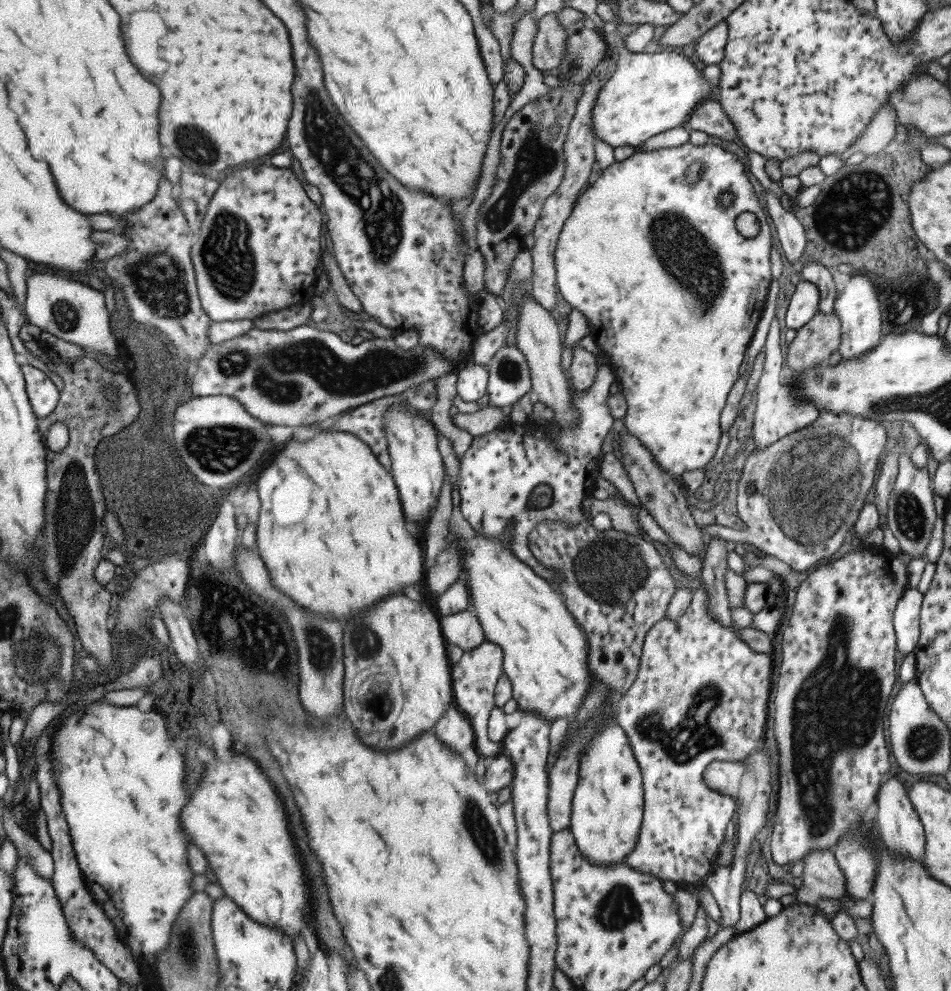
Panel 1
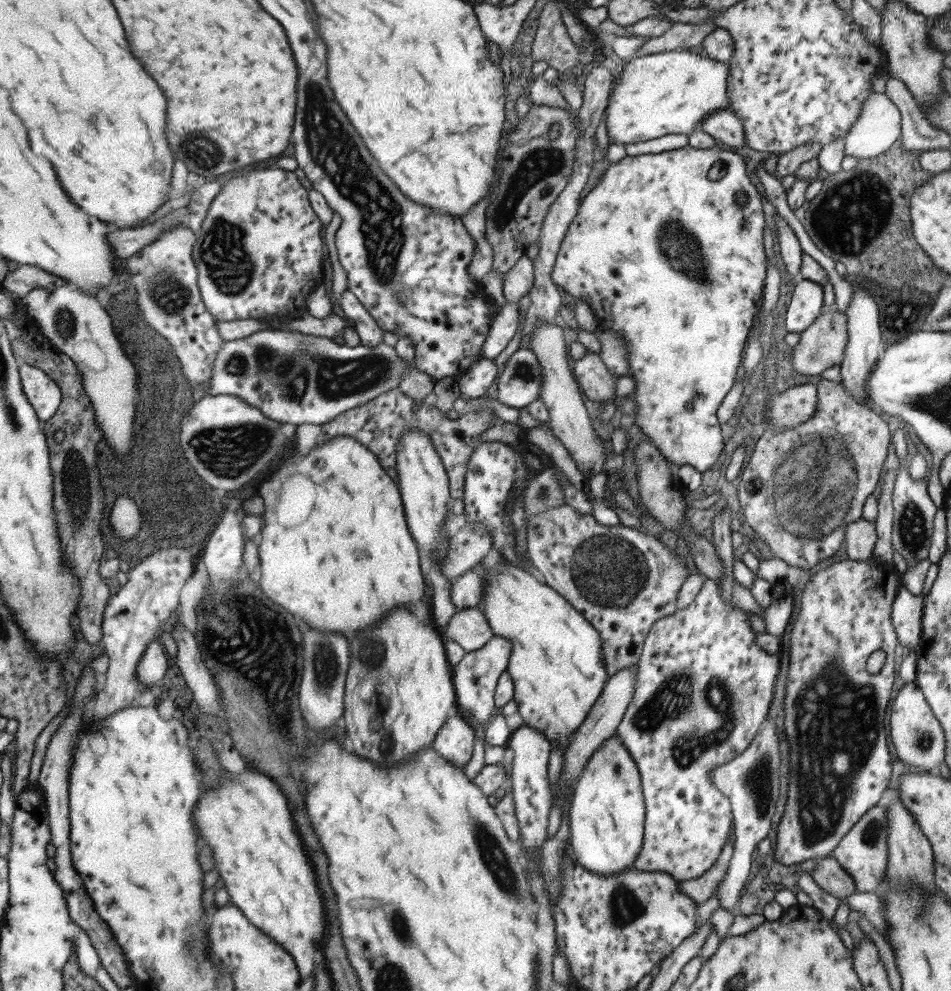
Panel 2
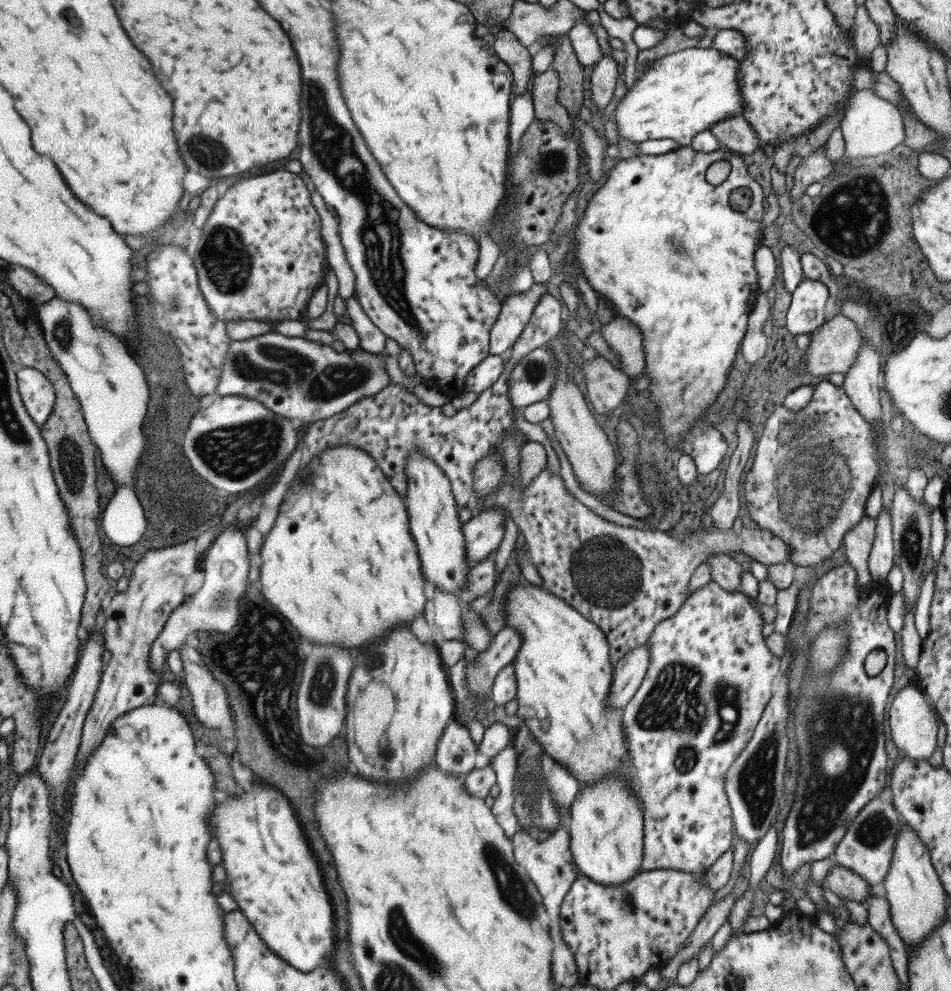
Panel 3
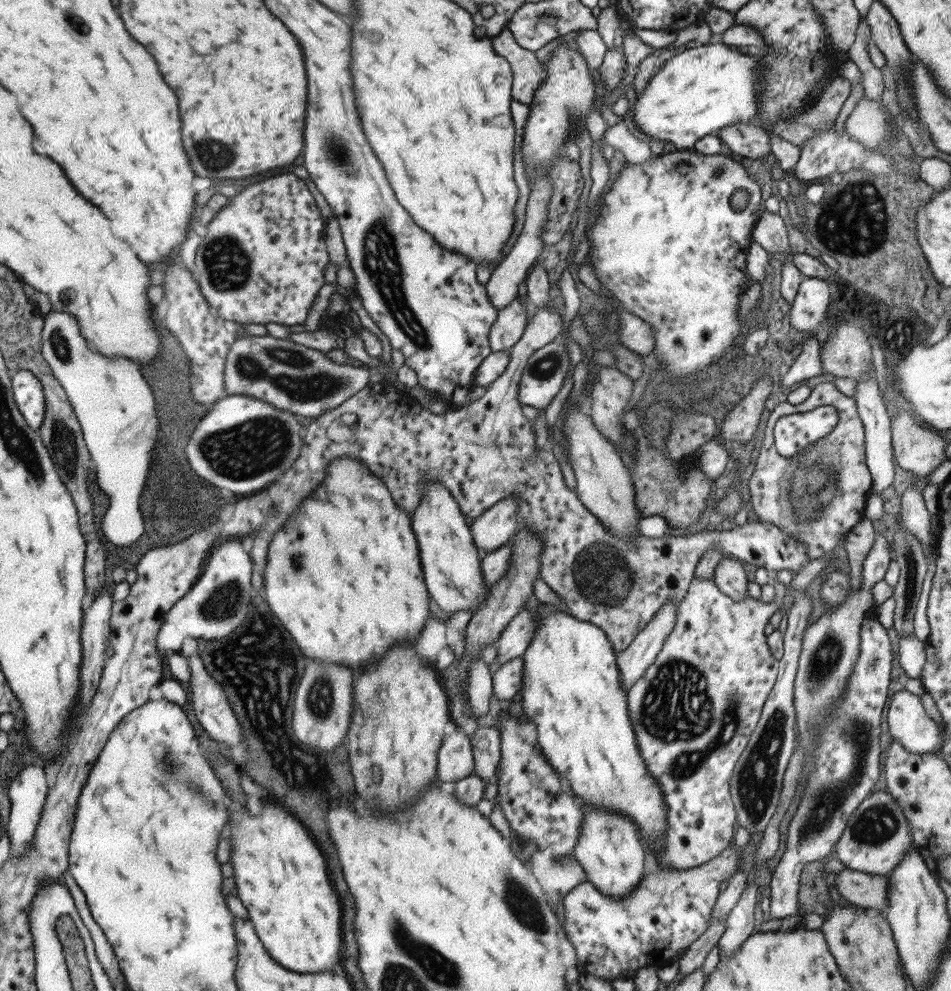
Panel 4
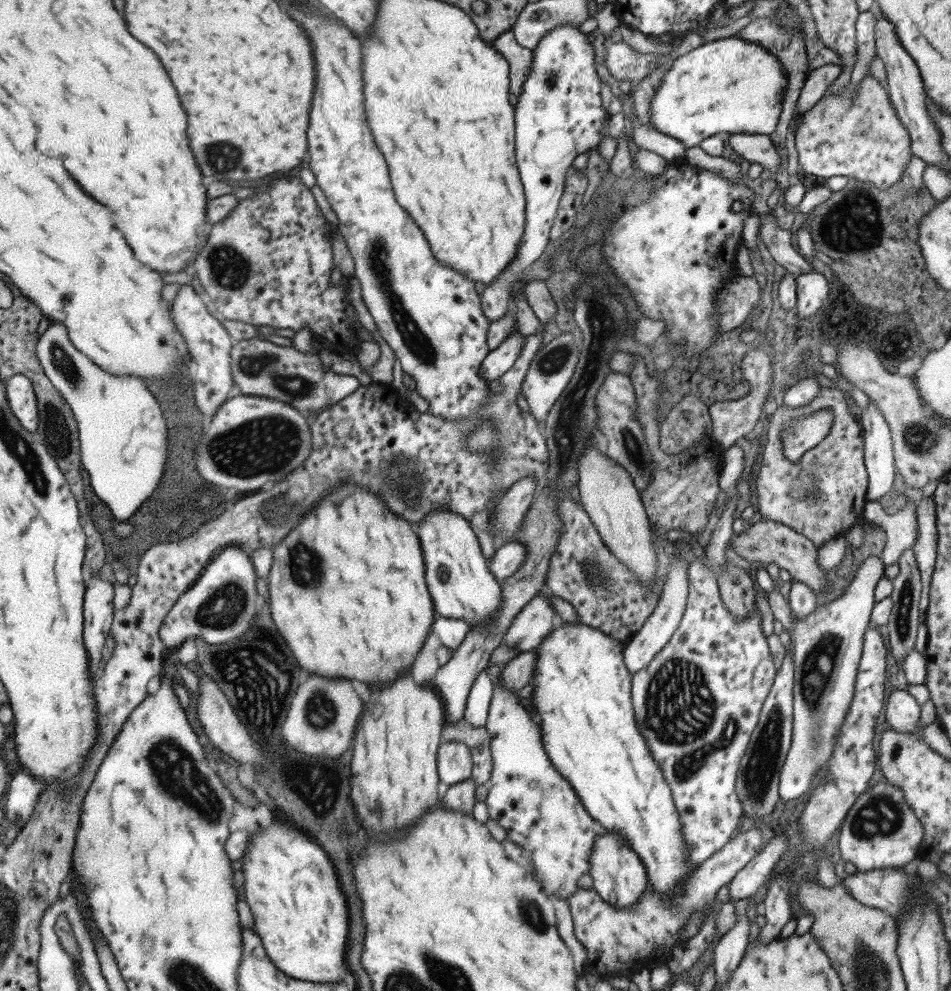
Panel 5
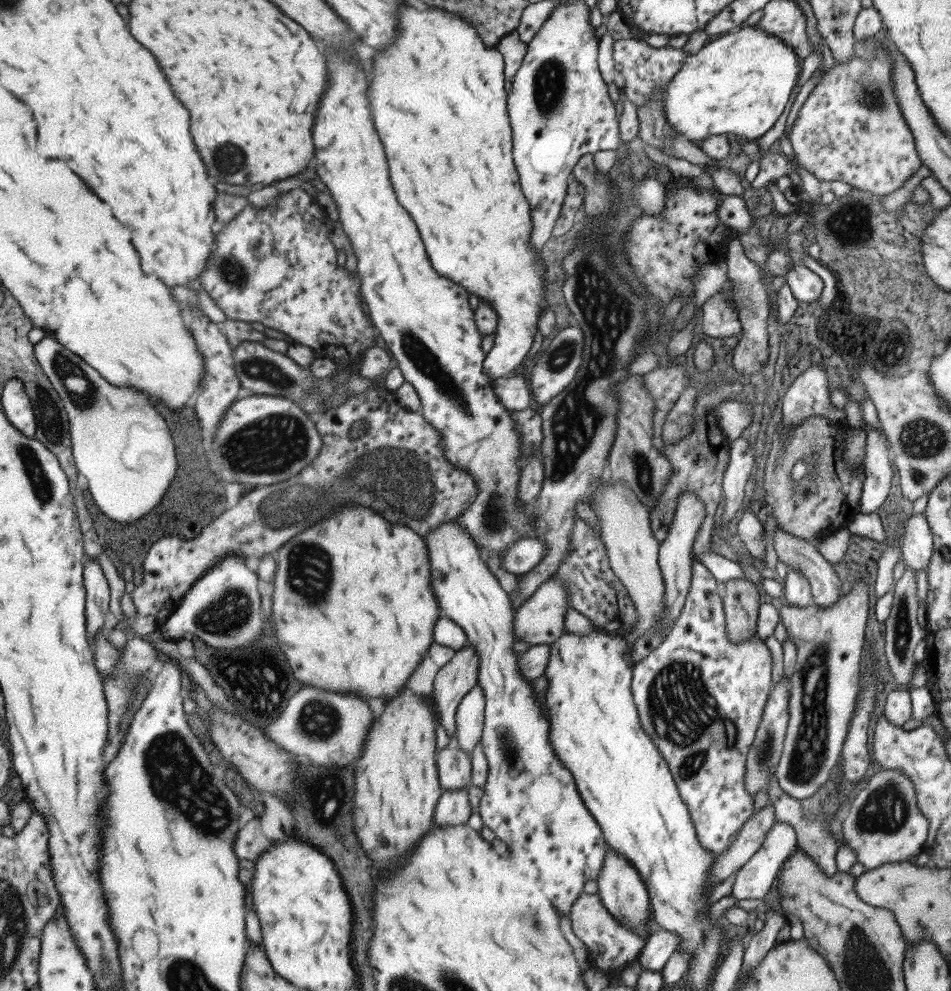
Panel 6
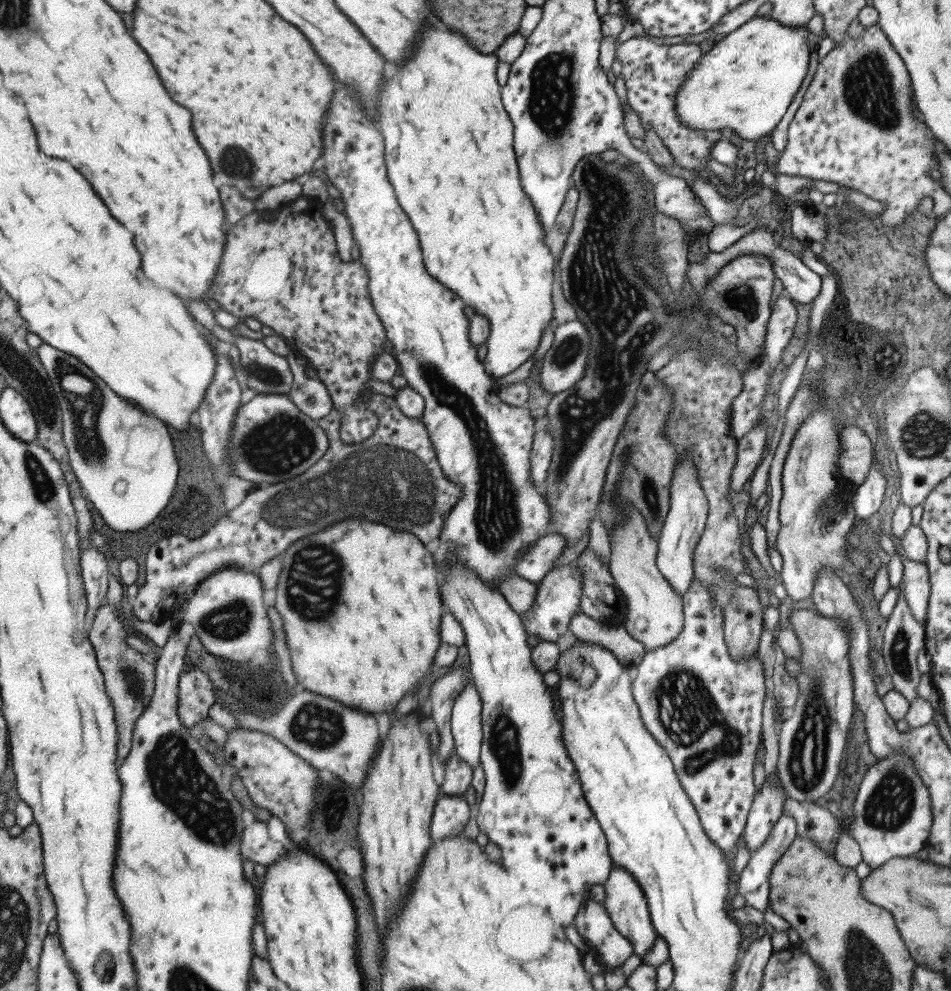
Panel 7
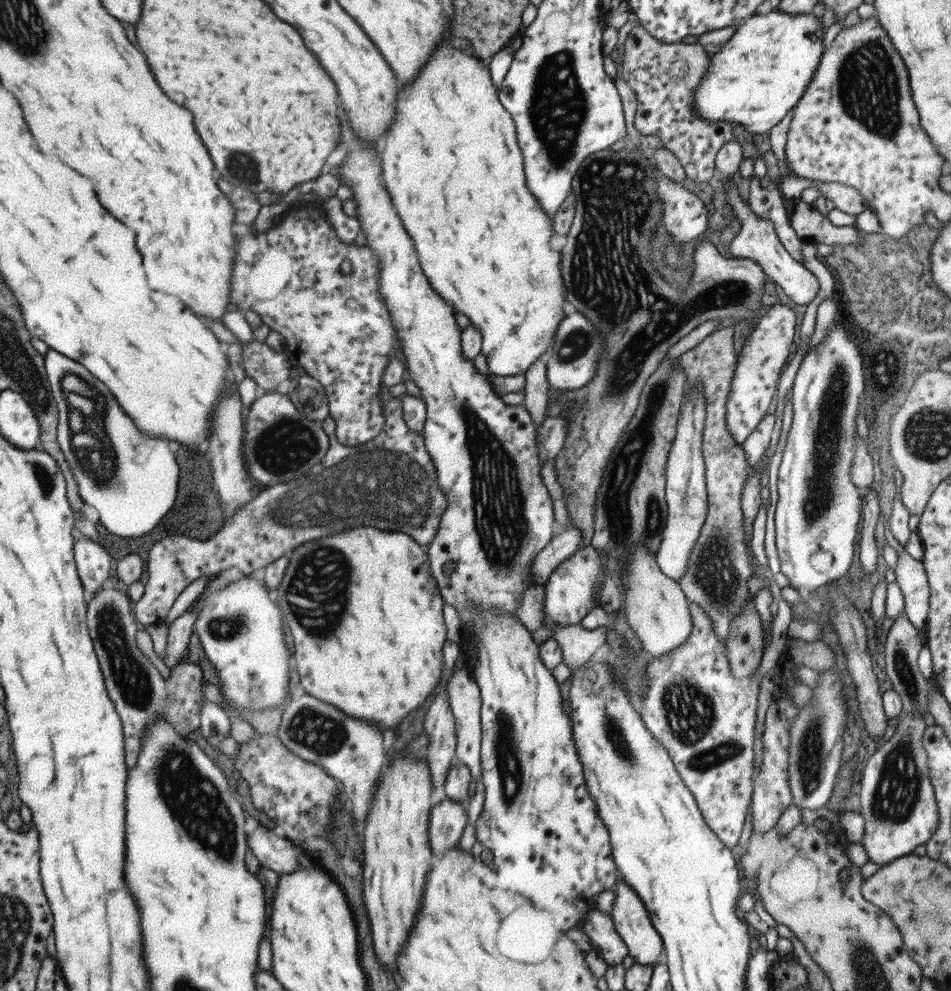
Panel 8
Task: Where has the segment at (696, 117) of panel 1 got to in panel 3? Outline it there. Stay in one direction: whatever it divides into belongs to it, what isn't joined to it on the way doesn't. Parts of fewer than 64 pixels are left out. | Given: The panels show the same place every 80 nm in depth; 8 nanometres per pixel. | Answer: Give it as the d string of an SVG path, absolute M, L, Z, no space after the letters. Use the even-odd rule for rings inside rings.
M742 115L724 118L714 122L709 132L720 142L721 147L740 156L751 154L754 150L762 148L757 141L757 135L749 127L749 123Z

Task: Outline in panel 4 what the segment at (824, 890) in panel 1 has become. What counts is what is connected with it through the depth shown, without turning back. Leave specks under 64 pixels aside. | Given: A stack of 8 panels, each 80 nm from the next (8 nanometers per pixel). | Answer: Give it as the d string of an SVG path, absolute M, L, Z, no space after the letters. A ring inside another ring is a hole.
M845 868L836 872L834 884L844 900L881 912L887 904L887 877L888 875L867 874Z

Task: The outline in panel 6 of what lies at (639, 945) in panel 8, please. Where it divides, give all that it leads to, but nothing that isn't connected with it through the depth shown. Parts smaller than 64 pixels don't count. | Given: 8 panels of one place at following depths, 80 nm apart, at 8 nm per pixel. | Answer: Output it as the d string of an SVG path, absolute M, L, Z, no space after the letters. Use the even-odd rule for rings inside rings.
M606 846L603 862L596 876L596 894L602 905L614 916L623 926L637 931L640 935L648 933L646 918L649 914L649 897L647 889L641 880L638 870L617 851Z

